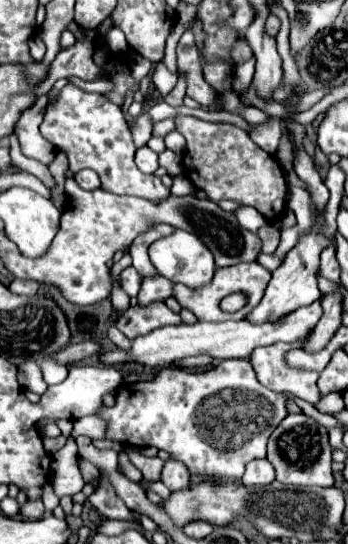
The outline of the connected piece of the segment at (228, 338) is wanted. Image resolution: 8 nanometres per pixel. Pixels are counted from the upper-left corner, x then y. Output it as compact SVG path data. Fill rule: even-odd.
M315 301L307 307L299 307L297 311L289 313L287 317L275 321L275 323L263 323L263 325L253 325L245 319L241 321L225 321L225 323L205 323L205 321L197 321L195 325L165 325L161 329L153 329L147 335L135 337L131 341L131 349L109 349L105 353L99 355L99 361L103 365L123 365L123 363L137 363L143 367L151 367L151 369L161 369L161 367L169 367L175 361L183 359L183 357L191 357L191 355L211 355L215 359L247 359L251 355L251 351L255 347L261 345L273 345L277 341L285 341L285 343L293 343L301 337L305 337L321 319L323 309L321 303Z

